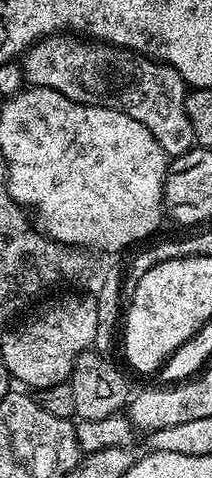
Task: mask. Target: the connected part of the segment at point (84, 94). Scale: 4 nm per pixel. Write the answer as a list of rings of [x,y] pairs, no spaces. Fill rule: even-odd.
[[[62,32],[50,34],[34,42],[25,51],[19,65],[30,87],[51,88],[73,102],[82,102],[84,106],[111,108],[131,116],[131,120],[139,120],[139,124],[143,124],[143,128],[147,128],[147,132],[155,136],[159,148],[163,148],[163,152],[170,159],[178,158],[188,150],[194,149],[191,120],[187,120],[185,111],[187,83],[181,79],[179,71],[171,68],[167,62],[159,62],[156,58],[124,50],[122,46],[111,46],[108,42],[90,40],[85,36],[70,36]]]

